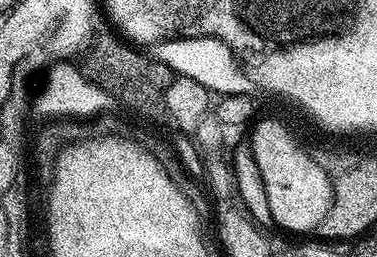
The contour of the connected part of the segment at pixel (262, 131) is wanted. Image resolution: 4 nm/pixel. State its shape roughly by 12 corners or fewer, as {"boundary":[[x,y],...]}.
{"boundary":[[274,115],[255,120],[252,146],[280,230],[317,230],[332,177]]}

